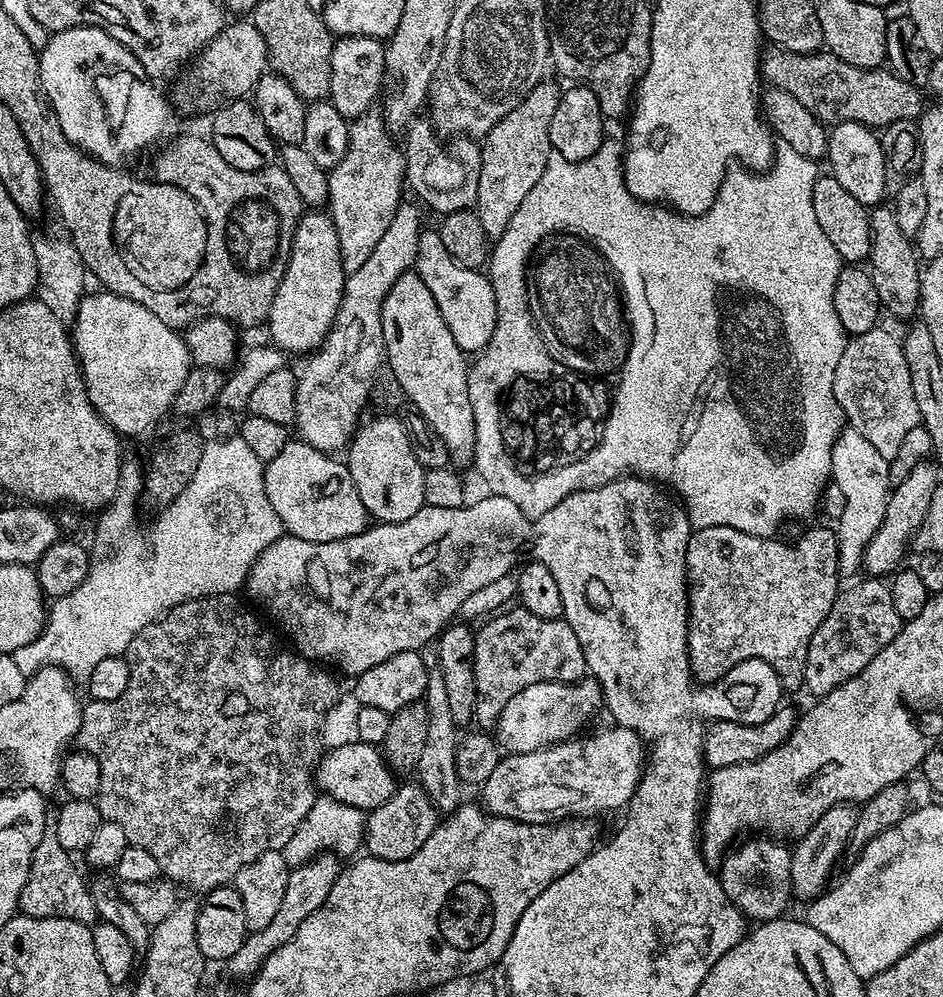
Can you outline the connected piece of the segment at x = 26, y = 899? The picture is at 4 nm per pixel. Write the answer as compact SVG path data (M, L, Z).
M47 821L42 841L34 852L28 881L20 895L19 911L23 915L34 918L64 916L89 926L97 921L91 889L86 882L84 884L73 860L73 855L59 844L55 821Z

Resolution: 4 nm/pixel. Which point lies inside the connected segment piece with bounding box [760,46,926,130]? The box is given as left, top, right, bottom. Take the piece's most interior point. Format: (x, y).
(835, 92)

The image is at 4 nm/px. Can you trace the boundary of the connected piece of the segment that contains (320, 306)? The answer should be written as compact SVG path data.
M324 210L305 211L296 224L288 265L268 311L267 339L285 354L315 352L328 337L338 314L345 279L338 230L334 230L331 215Z

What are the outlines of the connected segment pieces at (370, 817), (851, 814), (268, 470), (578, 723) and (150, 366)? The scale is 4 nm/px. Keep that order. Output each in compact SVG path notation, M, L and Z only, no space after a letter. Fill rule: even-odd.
M401 783L396 792L382 806L367 813L364 826L364 843L367 855L377 856L383 860L401 860L410 858L422 850L422 842L430 838L438 823L438 810L433 807L430 798L420 788L419 783Z
M839 804L826 810L826 814L822 814L822 818L818 818L818 822L814 822L814 826L810 826L810 830L806 830L806 834L795 841L796 848L794 844L791 849L790 878L792 894L797 901L811 902L829 891L833 883L832 871L839 866L844 851L849 851L856 818L857 809L853 805Z
M299 438L289 439L286 446L278 453L278 458L267 461L264 466L264 489L266 498L270 498L270 506L274 506L274 514L284 524L284 531L289 536L306 538L306 542L334 542L342 538L350 538L354 534L362 534L370 526L370 517L366 506L362 506L362 498L358 498L358 490L354 486L354 478L350 478L348 465L335 455L314 450L306 441Z
M594 678L576 680L573 684L563 684L557 680L543 680L534 686L526 686L526 690L518 690L510 702L502 710L494 729L497 744L505 753L526 754L539 748L549 748L552 744L559 744L562 740L571 740L581 731L583 724L588 724L596 716L596 711L601 711L604 695L600 683Z
M107 290L99 291L100 292L94 293L93 296L91 296L91 294L85 295L76 310L76 319L74 321L74 349L76 359L80 362L80 373L84 376L84 385L88 391L90 402L96 407L96 413L121 437L140 436L155 420L162 419L167 412L170 412L172 403L178 394L178 390L182 386L182 382L186 382L186 374L194 367L193 360L183 335L166 322L162 322L162 318L158 318L158 314L150 314L150 310L146 310L146 306L134 302L128 296L115 296Z

